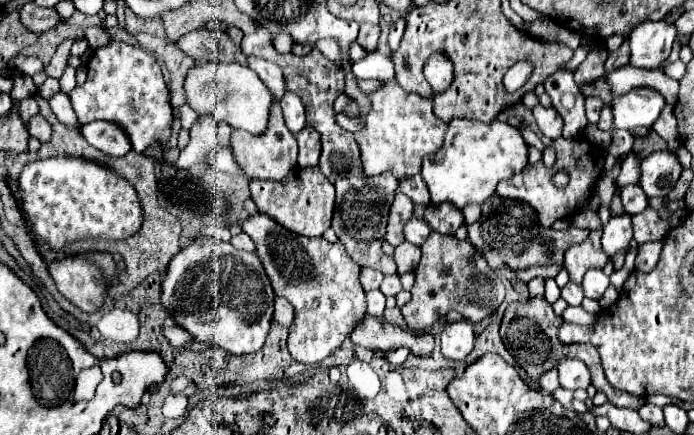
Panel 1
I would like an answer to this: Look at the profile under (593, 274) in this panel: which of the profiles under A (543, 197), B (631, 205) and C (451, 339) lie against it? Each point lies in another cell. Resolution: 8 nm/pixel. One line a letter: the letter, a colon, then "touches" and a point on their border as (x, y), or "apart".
A: apart
B: apart
C: apart

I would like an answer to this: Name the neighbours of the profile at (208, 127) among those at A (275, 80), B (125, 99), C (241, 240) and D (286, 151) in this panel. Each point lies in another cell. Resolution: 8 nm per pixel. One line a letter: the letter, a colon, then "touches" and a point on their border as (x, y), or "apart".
A: apart
B: apart
C: apart
D: touches (228, 137)

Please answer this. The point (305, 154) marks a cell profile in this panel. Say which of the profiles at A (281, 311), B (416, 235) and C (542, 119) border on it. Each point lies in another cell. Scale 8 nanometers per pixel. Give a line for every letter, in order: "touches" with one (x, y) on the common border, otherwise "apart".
A: apart
B: apart
C: apart

